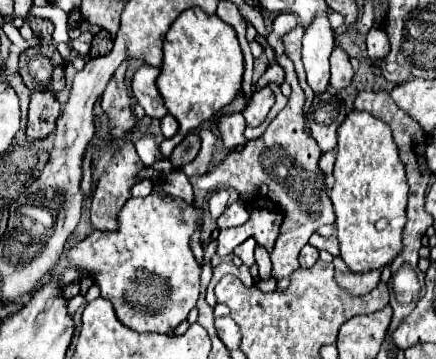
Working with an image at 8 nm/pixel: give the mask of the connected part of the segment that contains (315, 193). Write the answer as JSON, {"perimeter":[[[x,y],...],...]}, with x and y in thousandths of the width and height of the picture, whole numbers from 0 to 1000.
{"perimeter":[[[644,153],[635,159],[635,175],[649,187],[654,226],[672,248],[654,304],[626,331],[626,343],[612,354],[612,365],[594,387],[567,393],[562,409],[539,415],[470,487],[438,493],[438,515],[447,532],[447,565],[452,565],[452,549],[470,549],[489,526],[525,521],[525,526],[539,526],[548,549],[557,554],[589,554],[594,526],[603,515],[617,521],[612,554],[626,571],[635,571],[640,588],[649,593],[649,621],[644,621],[631,694],[622,705],[622,727],[626,727],[626,772],[635,783],[635,811],[654,811],[654,799],[663,799],[667,760],[686,749],[686,727],[681,727],[686,699],[704,682],[709,660],[727,643],[727,632],[755,627],[768,616],[768,593],[745,526],[745,487],[732,471],[736,415],[727,409],[727,393],[700,359],[700,326],[695,326],[700,259],[686,242],[667,164],[658,153]]]}

